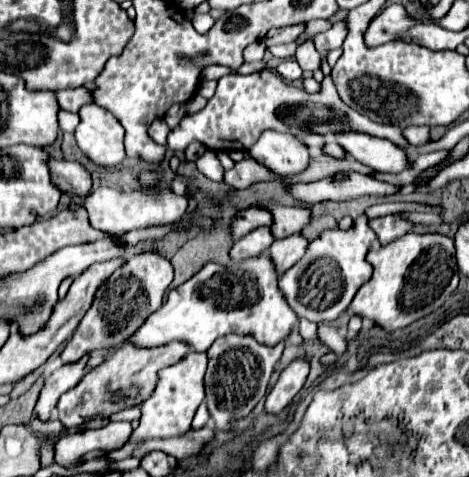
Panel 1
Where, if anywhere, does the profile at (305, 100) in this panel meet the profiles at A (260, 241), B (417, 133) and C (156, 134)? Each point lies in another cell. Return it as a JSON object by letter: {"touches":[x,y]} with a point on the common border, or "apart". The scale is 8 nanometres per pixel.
{"A":"apart","B":{"touches":[403,138]},"C":{"touches":[167,137]}}

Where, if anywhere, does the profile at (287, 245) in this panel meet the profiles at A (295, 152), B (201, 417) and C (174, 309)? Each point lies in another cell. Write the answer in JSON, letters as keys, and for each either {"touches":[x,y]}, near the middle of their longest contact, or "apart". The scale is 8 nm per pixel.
{"A":"apart","B":"apart","C":{"touches":[273,262]}}

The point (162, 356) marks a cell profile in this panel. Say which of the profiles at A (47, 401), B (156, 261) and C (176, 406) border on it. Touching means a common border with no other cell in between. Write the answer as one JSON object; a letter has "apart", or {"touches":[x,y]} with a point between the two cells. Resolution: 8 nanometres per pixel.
{"A":{"touches":[65,392]},"B":{"touches":[105,360]},"C":{"touches":[158,376]}}

